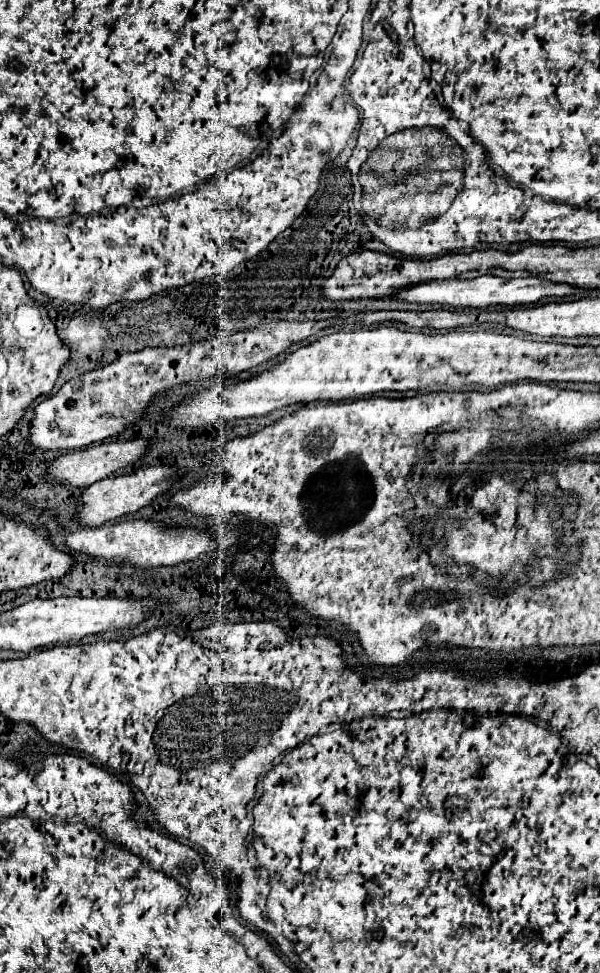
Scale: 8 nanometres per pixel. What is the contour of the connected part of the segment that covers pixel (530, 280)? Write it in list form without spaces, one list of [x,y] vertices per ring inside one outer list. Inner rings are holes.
[[[481,275],[479,279],[443,279],[439,283],[415,283],[415,287],[403,287],[399,289],[399,295],[391,301],[405,301],[405,303],[417,303],[417,305],[449,305],[449,307],[525,307],[533,305],[543,297],[567,297],[583,293],[571,285],[559,285],[551,281],[543,281],[537,277],[525,277],[525,279],[499,279],[495,275]]]

